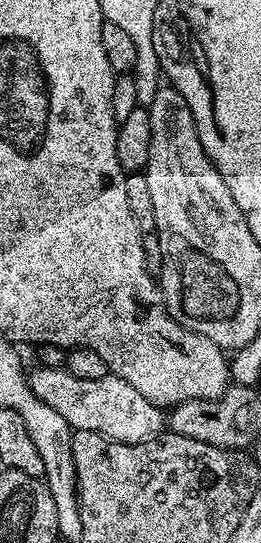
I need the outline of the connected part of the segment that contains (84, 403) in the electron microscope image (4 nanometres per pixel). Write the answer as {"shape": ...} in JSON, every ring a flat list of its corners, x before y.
{"shape":[[38,365,35,368,35,371,31,370,28,375,32,393,36,393,36,397,40,397,44,405,48,405,48,409,56,409,56,413,60,413,60,417,64,417,64,421,68,421,68,425,74,431,101,433,104,437,115,439,118,443,146,443,150,439,157,439,167,426,167,412,152,401,148,401,148,397,132,389,128,381,119,379,117,375,108,373,100,377,100,381,83,381,81,377,72,377,72,373,68,373,65,367]]}

